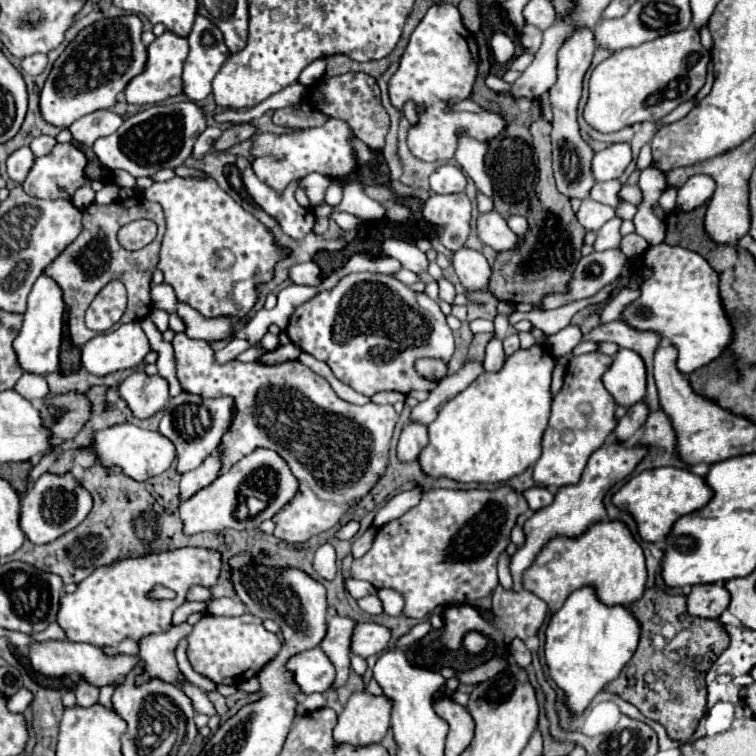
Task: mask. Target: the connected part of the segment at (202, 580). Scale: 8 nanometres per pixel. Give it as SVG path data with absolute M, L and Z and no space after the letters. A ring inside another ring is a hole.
M184 547L176 551L166 551L158 555L146 555L138 559L122 559L112 565L96 569L90 577L78 583L74 593L64 593L60 597L58 625L64 629L70 641L90 641L94 645L114 647L122 639L132 637L138 641L144 635L160 633L170 629L172 613L186 599L186 591L192 585L212 587L220 575L222 559L218 551ZM154 585L164 585L172 589L178 597L166 601L148 599L146 593Z

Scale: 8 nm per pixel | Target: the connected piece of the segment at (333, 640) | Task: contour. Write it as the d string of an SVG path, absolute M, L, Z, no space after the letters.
M328 617L328 629L324 635L324 641L318 645L328 659L336 667L336 681L334 687L340 687L346 683L350 673L350 637L352 637L354 621L346 617Z

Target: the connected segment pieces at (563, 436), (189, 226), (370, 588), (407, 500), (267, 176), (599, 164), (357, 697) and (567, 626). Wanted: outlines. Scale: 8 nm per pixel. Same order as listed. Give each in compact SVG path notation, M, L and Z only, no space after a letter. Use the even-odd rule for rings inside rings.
M602 353L570 357L564 385L552 401L550 425L542 437L542 455L534 465L534 481L538 485L558 489L576 483L588 463L588 457L604 445L606 437L616 427L616 403L602 385L602 373L608 369L608 365L612 365L612 357Z
M172 177L164 183L154 183L150 189L144 191L144 197L148 201L158 201L164 209L166 217L166 235L162 241L160 251L160 263L158 269L164 273L164 281L174 287L180 301L190 301L190 305L196 305L196 309L206 317L216 315L236 315L246 317L254 303L256 303L256 287L268 279L272 279L274 265L288 255L282 251L276 243L272 233L248 211L244 211L228 193L224 193L212 177L198 181L198 179L182 179ZM222 255L232 255L230 265L220 265Z
M346 579L344 581L344 587L348 589L348 593L354 597L354 599L360 599L360 597L366 597L366 595L376 595L376 587L368 581L358 581L358 579Z
M418 487L394 495L394 497L376 513L376 517L374 517L374 521L372 521L372 527L378 529L378 527L386 525L388 521L392 521L392 519L396 519L396 517L402 517L402 515L404 515L408 509L412 509L418 501L420 501L420 489L418 489Z
M328 119L322 127L302 129L294 133L274 135L274 133L258 133L252 139L252 159L250 167L256 177L270 185L276 191L282 191L290 181L302 179L308 173L320 173L332 179L342 179L356 171L358 159L350 139L354 137L352 129L344 125L340 119Z
M614 143L592 157L592 177L596 181L618 179L632 161L632 151L628 143Z
M368 691L354 693L344 711L338 715L338 725L334 727L334 743L348 743L356 749L380 743L390 727L390 711L392 703L388 697L374 697Z
M592 587L578 589L572 593L562 609L552 615L546 627L544 659L548 665L550 679L566 695L566 707L574 717L590 705L590 701L608 683L612 683L624 665L632 659L640 639L640 625L626 607L602 605Z

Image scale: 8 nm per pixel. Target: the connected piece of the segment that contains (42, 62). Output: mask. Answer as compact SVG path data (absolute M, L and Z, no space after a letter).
M36 53L36 55L30 55L30 57L22 59L22 69L26 73L30 73L30 75L40 75L44 71L46 63L48 63L46 55L44 53Z

